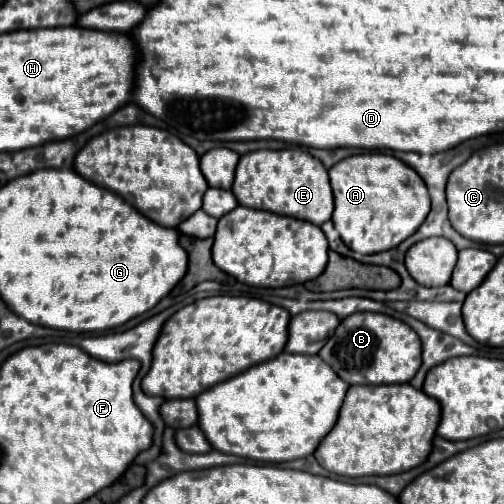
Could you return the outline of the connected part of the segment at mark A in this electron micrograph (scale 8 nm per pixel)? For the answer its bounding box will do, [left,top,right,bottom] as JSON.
[329,155,431,253]

